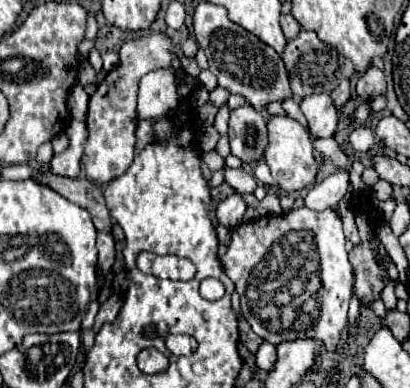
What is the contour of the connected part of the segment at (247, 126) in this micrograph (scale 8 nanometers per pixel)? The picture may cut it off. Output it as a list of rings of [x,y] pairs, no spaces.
[[[250,104],[240,106],[230,110],[228,136],[232,154],[244,164],[250,164],[252,160],[258,160],[266,148],[266,122]]]

